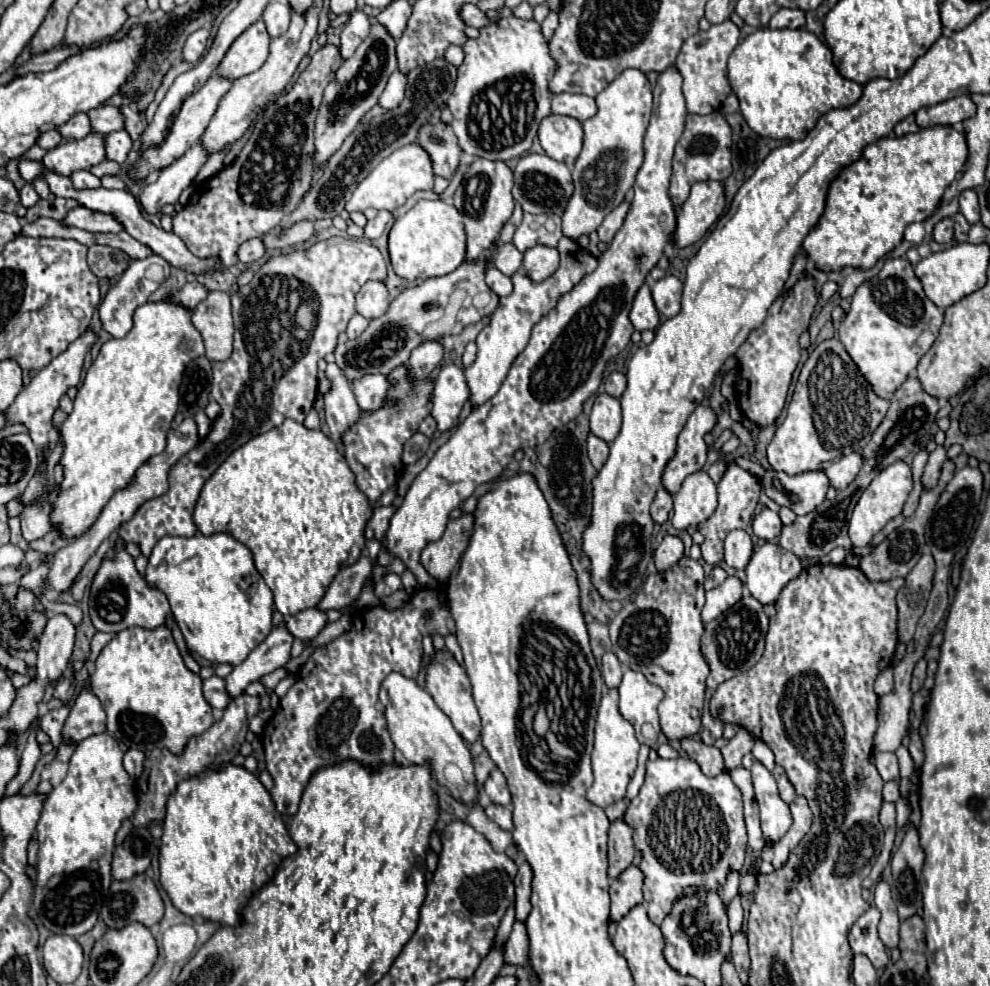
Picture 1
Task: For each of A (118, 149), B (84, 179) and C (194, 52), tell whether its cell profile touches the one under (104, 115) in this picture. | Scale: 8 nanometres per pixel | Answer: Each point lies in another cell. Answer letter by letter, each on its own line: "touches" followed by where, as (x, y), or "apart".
A: touches (113, 131)
B: apart
C: apart

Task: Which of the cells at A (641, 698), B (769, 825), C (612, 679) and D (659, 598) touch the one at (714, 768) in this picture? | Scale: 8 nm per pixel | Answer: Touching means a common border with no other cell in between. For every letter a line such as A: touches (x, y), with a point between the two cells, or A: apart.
A: apart
B: apart
C: apart
D: touches (689, 737)

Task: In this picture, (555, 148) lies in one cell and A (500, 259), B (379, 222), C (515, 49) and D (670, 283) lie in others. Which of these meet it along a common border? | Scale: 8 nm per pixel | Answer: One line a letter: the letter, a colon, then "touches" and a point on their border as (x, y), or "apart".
A: apart
B: apart
C: touches (538, 125)
D: apart

